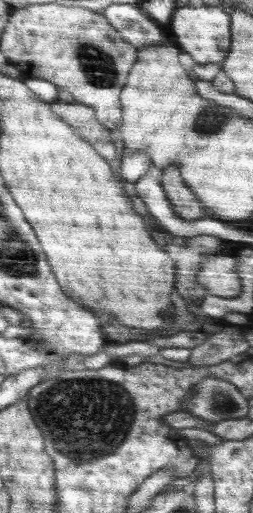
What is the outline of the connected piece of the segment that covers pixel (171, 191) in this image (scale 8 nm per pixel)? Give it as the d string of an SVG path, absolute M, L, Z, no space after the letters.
M176 167L166 169L166 173L162 175L162 187L164 187L166 199L170 201L174 211L180 215L180 219L196 221L202 217L200 203L196 201L196 197L192 197L192 191L182 183Z

